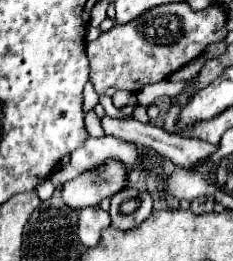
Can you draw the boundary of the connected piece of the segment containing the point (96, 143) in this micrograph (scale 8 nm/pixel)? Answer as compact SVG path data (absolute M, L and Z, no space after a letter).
M88 136L86 142L72 152L72 160L70 164L58 164L52 174L50 174L50 180L60 186L62 182L70 180L70 178L76 178L78 174L90 170L90 168L96 168L100 166L106 156L110 158L120 158L126 168L134 168L138 164L150 164L150 160L144 160L140 154L138 154L138 148L136 144L132 142L124 142L124 140L116 140L114 136L104 136L104 138L92 138Z

